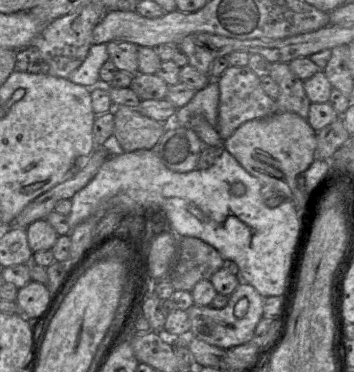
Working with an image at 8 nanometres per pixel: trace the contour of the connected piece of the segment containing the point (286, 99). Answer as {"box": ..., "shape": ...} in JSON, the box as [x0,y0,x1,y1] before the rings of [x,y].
{"box":[269,63,311,120],"shape":[[[272,63],[269,75],[279,86],[277,112],[293,112],[307,120],[311,102],[304,89],[304,81],[292,73],[288,63]]]}

